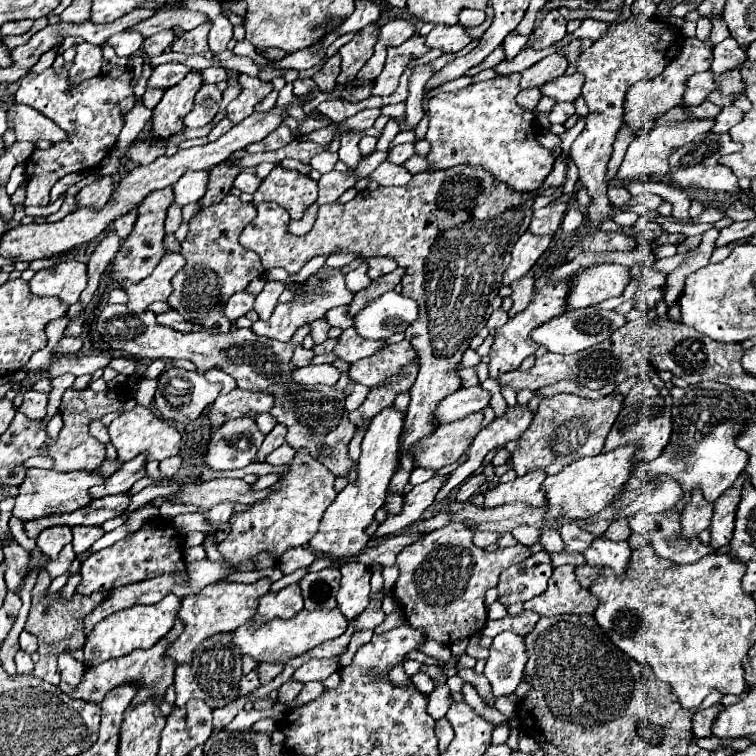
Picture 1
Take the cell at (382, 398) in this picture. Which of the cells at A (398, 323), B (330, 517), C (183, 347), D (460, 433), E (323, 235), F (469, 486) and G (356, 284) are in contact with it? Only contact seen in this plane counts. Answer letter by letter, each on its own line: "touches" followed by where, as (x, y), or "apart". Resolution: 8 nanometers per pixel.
A: apart
B: touches (380, 412)
C: touches (351, 422)
D: apart
E: touches (416, 375)
F: apart
G: apart

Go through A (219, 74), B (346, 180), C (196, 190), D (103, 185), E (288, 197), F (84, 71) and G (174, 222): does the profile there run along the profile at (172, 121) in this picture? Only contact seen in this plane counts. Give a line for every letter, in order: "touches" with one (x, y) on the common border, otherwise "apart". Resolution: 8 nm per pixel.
A: touches (202, 77)
B: apart
C: apart
D: apart
E: apart
F: apart
G: apart

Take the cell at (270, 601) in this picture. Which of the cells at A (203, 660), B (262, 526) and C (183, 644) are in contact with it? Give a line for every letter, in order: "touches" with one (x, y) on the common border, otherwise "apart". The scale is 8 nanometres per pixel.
A: apart
B: apart
C: touches (257, 603)

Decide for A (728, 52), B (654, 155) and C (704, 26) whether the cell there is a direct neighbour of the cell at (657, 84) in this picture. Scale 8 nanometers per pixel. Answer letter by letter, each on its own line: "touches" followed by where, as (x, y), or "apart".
A: touches (712, 51)
B: touches (645, 133)
C: touches (710, 31)

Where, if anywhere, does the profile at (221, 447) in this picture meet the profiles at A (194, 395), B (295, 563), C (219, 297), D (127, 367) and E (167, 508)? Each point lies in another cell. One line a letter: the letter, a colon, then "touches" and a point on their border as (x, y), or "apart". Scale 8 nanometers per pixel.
A: apart
B: apart
C: apart
D: apart
E: apart

